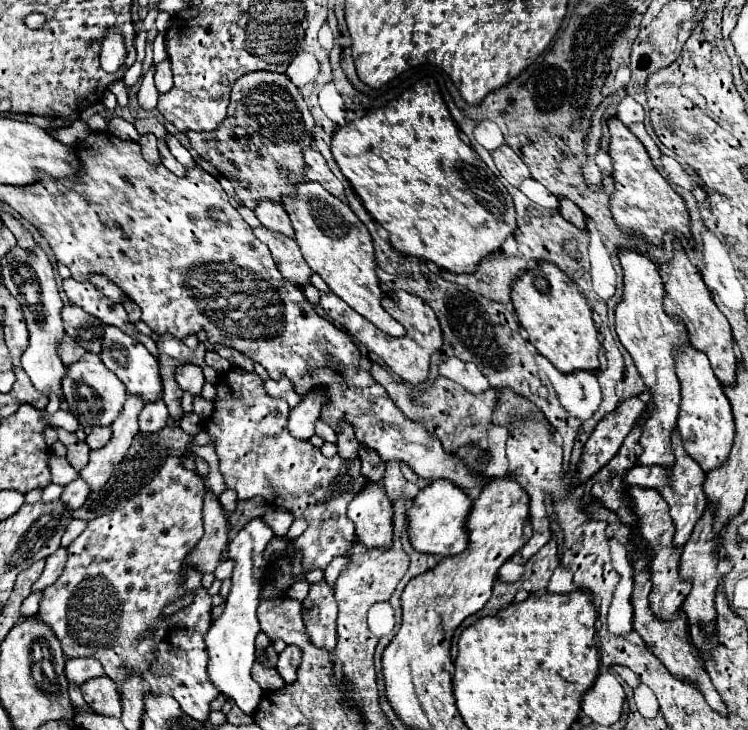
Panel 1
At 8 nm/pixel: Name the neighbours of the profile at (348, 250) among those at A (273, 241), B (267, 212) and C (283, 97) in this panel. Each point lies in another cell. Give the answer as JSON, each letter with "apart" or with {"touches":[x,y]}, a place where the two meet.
{"A":{"touches":[303,255]},"B":{"touches":[289,220]},"C":{"touches":[293,191]}}

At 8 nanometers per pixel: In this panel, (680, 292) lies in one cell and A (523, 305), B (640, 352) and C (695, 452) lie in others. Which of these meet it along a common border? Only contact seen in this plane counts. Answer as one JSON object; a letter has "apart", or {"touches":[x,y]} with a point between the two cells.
{"A":"apart","B":{"touches":[668,312]},"C":{"touches":[709,362]}}

